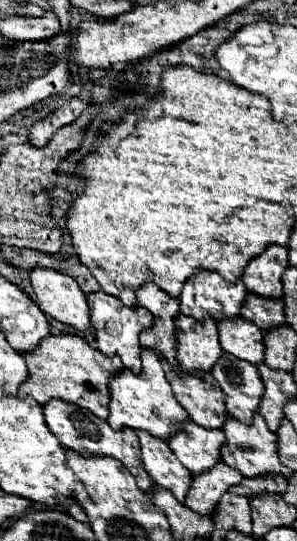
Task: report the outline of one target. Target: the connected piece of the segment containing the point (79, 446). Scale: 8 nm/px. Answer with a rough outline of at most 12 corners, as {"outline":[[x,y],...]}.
{"outline":[[50,399],[44,417],[58,441],[78,453],[108,455],[136,475],[142,491],[138,437],[114,431],[92,411]]}

